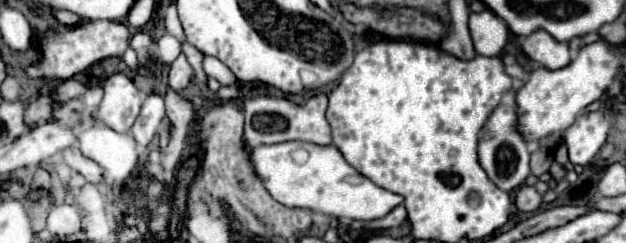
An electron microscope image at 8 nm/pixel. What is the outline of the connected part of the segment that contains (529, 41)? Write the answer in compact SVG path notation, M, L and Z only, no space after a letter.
M538 30L534 34L530 34L524 42L522 42L522 50L536 62L540 62L542 66L550 68L550 70L558 70L564 68L570 62L570 52L568 52L568 44L564 42L556 42L548 32Z

